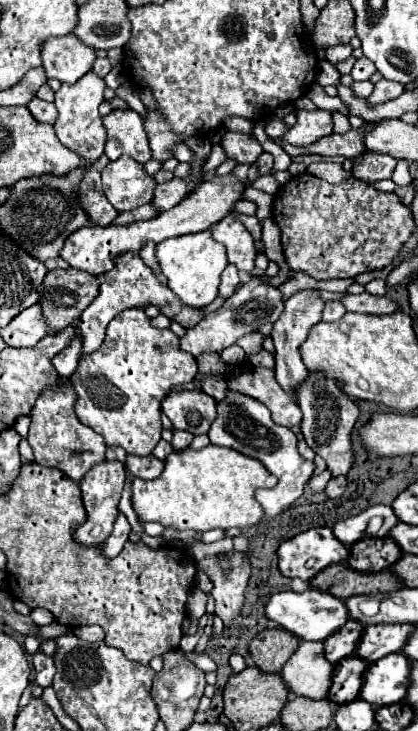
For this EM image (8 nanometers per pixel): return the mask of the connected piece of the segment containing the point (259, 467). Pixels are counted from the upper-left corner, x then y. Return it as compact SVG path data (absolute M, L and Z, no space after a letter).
M208 445L200 451L186 449L178 455L172 453L164 465L162 475L154 481L134 479L132 503L142 521L158 521L174 529L204 533L216 527L246 529L258 525L264 511L254 499L254 491L276 485L276 477L258 459L218 445Z

